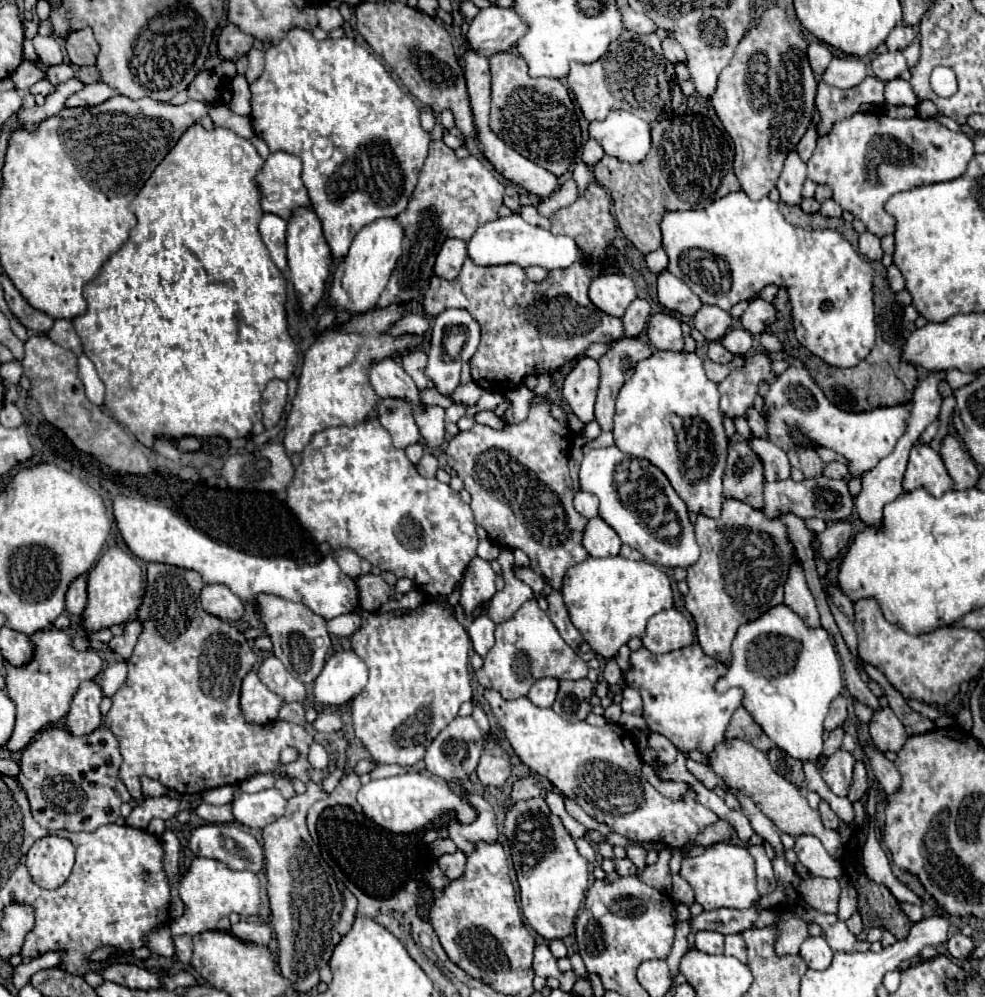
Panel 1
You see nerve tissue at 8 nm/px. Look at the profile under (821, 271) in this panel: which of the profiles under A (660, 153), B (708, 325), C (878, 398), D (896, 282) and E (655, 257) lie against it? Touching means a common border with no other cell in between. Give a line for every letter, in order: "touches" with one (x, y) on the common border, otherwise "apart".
A: touches (689, 209)
B: touches (717, 306)
C: touches (816, 354)
D: apart
E: touches (666, 255)

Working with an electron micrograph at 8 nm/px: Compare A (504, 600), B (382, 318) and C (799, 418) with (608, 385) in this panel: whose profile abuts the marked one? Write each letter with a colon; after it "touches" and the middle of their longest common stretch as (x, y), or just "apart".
A: apart
B: apart
C: apart

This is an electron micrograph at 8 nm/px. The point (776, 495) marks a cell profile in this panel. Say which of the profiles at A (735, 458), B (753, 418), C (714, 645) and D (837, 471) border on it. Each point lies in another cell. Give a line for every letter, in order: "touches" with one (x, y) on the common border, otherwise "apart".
A: touches (763, 494)
B: apart
C: touches (767, 515)
D: touches (834, 478)

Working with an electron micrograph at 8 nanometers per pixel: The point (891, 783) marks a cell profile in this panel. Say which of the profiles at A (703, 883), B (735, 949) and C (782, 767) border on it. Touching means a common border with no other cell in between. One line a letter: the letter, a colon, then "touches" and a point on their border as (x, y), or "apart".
A: apart
B: apart
C: apart

